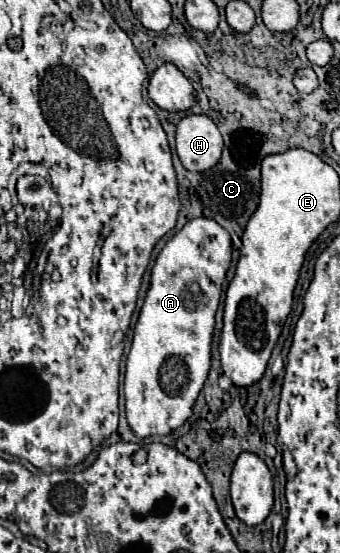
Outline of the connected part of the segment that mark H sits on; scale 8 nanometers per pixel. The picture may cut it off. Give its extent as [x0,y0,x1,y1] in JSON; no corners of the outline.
[176,114,222,170]

